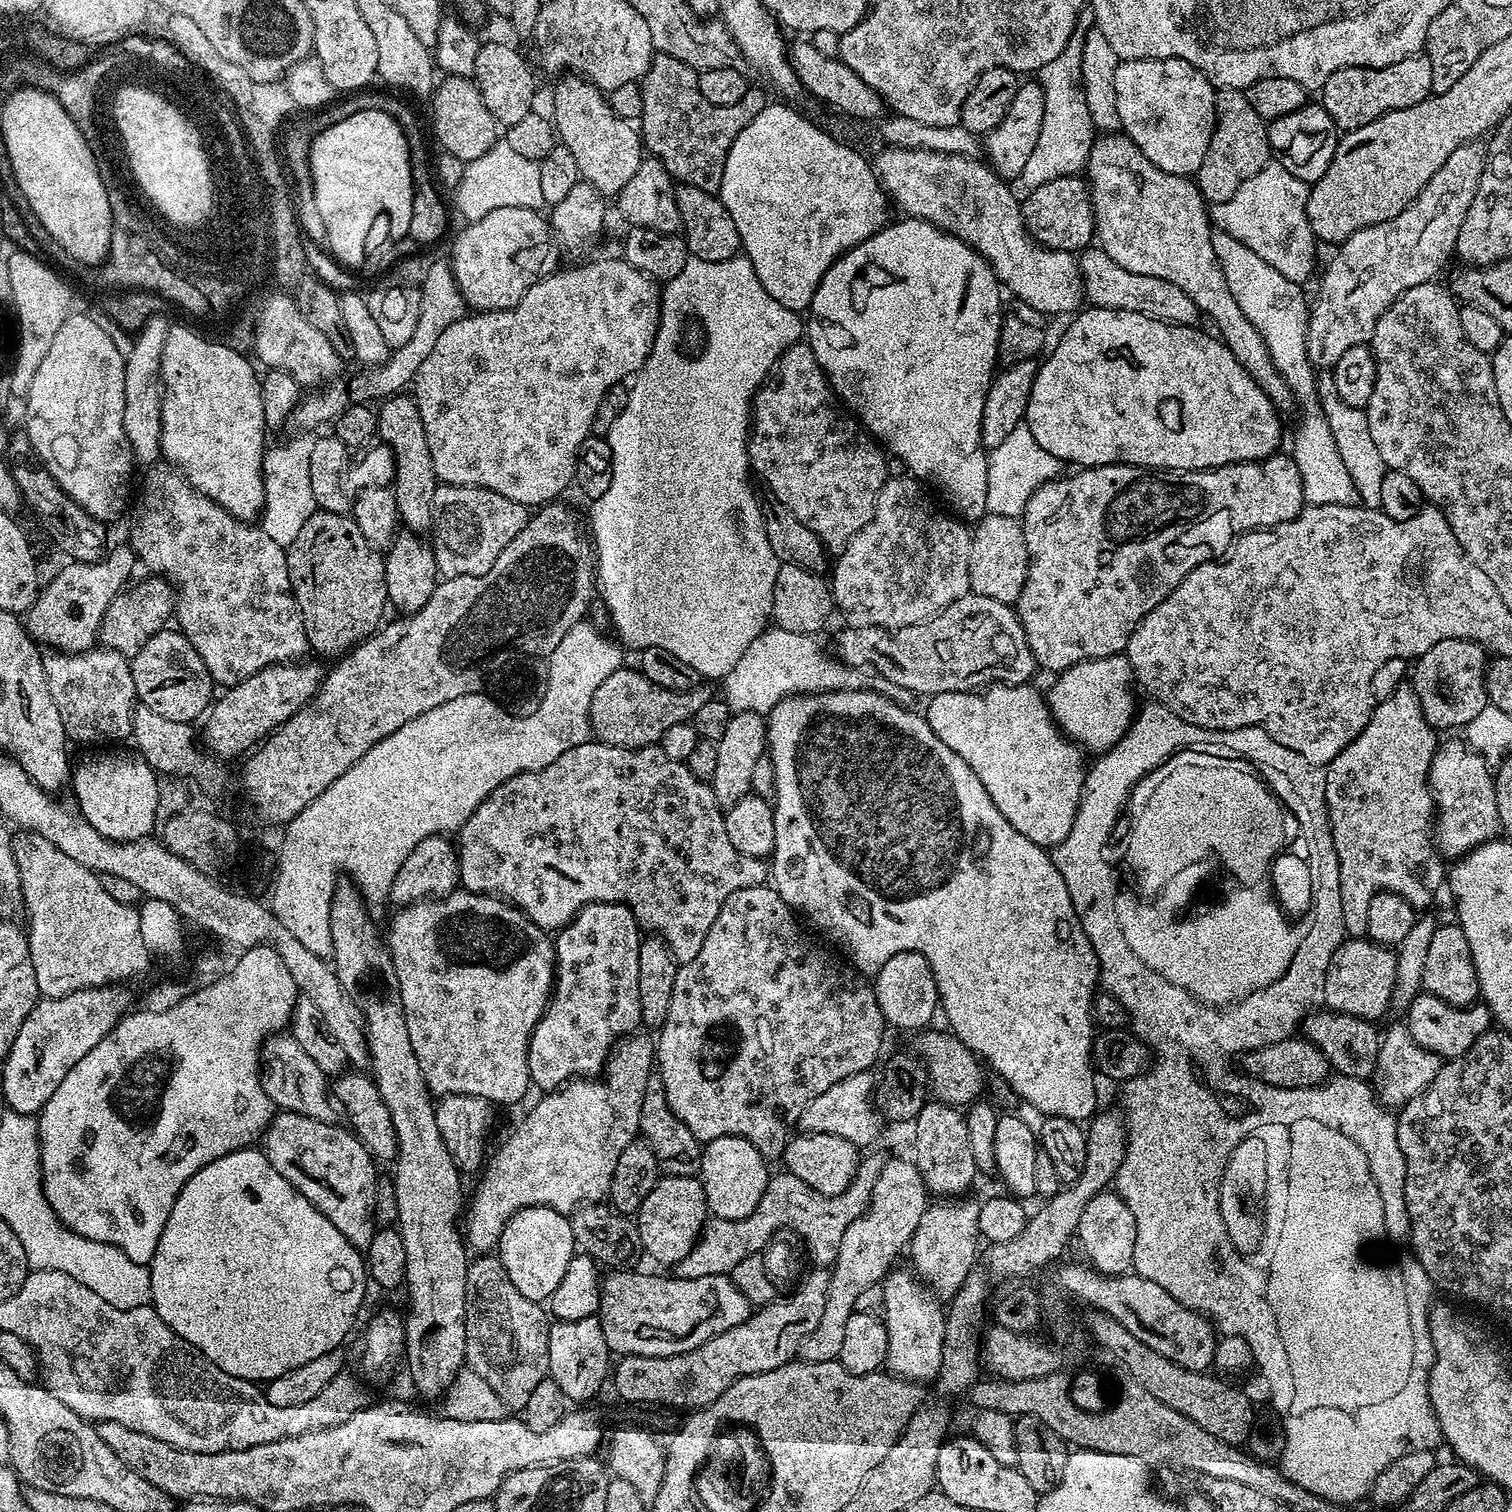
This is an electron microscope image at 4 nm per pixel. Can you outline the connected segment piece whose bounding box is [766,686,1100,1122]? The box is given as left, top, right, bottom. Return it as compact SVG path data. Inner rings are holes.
M864 687L843 688L840 692L806 692L794 696L785 696L783 700L777 700L770 711L766 713L766 723L768 725L766 755L774 762L774 782L776 783L776 798L772 810L774 850L770 857L771 883L774 885L777 894L788 903L789 908L799 913L805 921L808 919L812 924L821 924L828 931L829 938L837 940L852 955L850 960L856 971L869 978L875 977L876 973L880 971L880 967L890 958L894 958L894 954L921 952L934 974L934 982L940 995L939 1007L942 1009L942 1016L944 1012L945 1018L948 1019L949 1025L947 1024L947 1027L952 1035L957 1036L991 1071L997 1072L1002 1078L1006 1078L1006 1082L1010 1082L1010 1086L1020 1095L1021 1101L1025 1105L1028 1103L1030 1107L1044 1112L1040 1114L1045 1117L1061 1116L1067 1120L1077 1122L1087 1121L1098 1108L1098 1105L1096 1105L1097 1077L1094 1075L1094 1065L1092 1063L1092 1041L1094 1039L1092 1005L1093 997L1098 992L1100 963L1094 954L1094 946L1090 946L1090 938L1086 938L1086 930L1082 930L1082 922L1072 905L1070 890L1066 890L1066 882L1062 882L1062 874L1058 874L1058 866L1054 866L1049 849L1040 848L1034 842L1030 842L1030 838L1026 838L1026 834L1018 834L1018 830L1014 830L1014 826L1010 826L1010 822L1006 822L1006 818L1002 818L998 806L994 806L994 802L990 802L990 794L986 794L986 786L982 786L982 782L978 782L978 774L974 774L974 770L970 770L970 766L966 766L964 759L958 754L954 754L954 750L950 750L950 746L946 746L946 742L942 742L942 738L938 738L938 734L934 734L934 730L930 730L927 719L921 713L919 716L918 713L911 712L910 709L903 708L900 704L895 704L890 697L883 696L880 692L871 692L870 689Z

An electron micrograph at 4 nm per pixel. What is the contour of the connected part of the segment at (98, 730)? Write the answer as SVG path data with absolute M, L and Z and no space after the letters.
M93 646L86 652L77 653L59 653L55 650L50 650L43 655L43 672L46 674L47 689L50 692L50 698L53 699L54 706L58 709L58 716L62 720L64 734L68 737L71 743L98 744L100 742L106 742L102 744L114 744L117 743L114 741L120 740L124 737L127 739L131 735L133 714L138 701L136 699L136 691L134 690L131 663L129 662L129 659L125 658L121 653L103 646Z

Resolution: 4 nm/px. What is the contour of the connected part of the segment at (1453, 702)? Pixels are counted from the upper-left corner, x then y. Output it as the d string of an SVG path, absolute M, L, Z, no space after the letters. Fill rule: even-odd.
M1446 638L1430 646L1426 654L1415 657L1410 672L1410 687L1422 706L1422 714L1428 724L1437 730L1463 729L1474 722L1478 714L1482 714L1484 707L1489 704L1484 681L1489 667L1487 658L1489 659L1484 645L1462 638Z

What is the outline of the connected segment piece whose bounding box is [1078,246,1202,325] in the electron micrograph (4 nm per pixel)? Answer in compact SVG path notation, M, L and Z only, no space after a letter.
M1089 246L1079 253L1078 263L1080 277L1084 283L1084 300L1097 308L1117 308L1118 310L1134 310L1145 312L1159 320L1171 324L1197 323L1201 319L1198 306L1185 292L1178 290L1174 282L1165 282L1162 278L1150 278L1150 274L1130 274L1130 270L1122 270L1110 254L1106 254L1099 246Z

